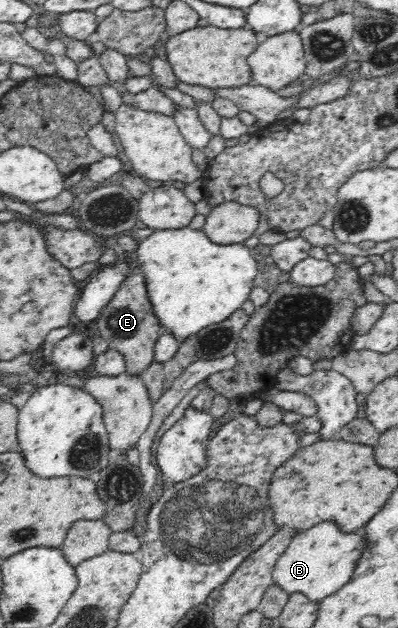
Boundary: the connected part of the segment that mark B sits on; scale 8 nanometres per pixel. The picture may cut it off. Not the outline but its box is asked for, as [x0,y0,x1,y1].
[273,522,362,602]

